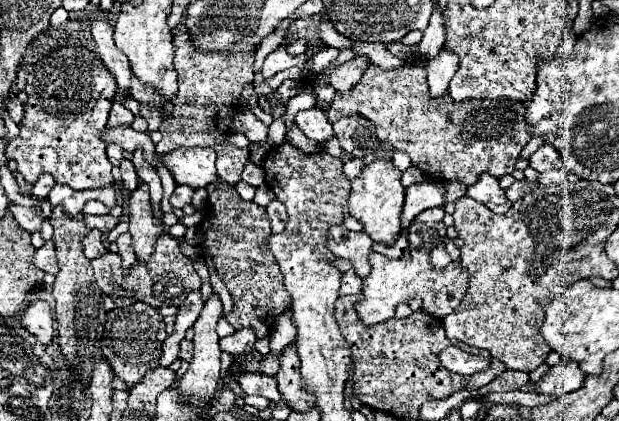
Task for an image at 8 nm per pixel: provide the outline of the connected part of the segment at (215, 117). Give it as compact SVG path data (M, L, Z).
M187 32L175 34L175 70L179 90L173 102L173 114L163 120L159 132L163 140L157 144L157 152L171 152L179 146L211 146L217 152L216 168L219 178L229 184L241 180L245 162L249 160L247 148L235 148L227 140L229 122L237 110L237 98L245 84L253 82L253 56L237 54L235 58L225 58L219 52L201 54L195 52Z

